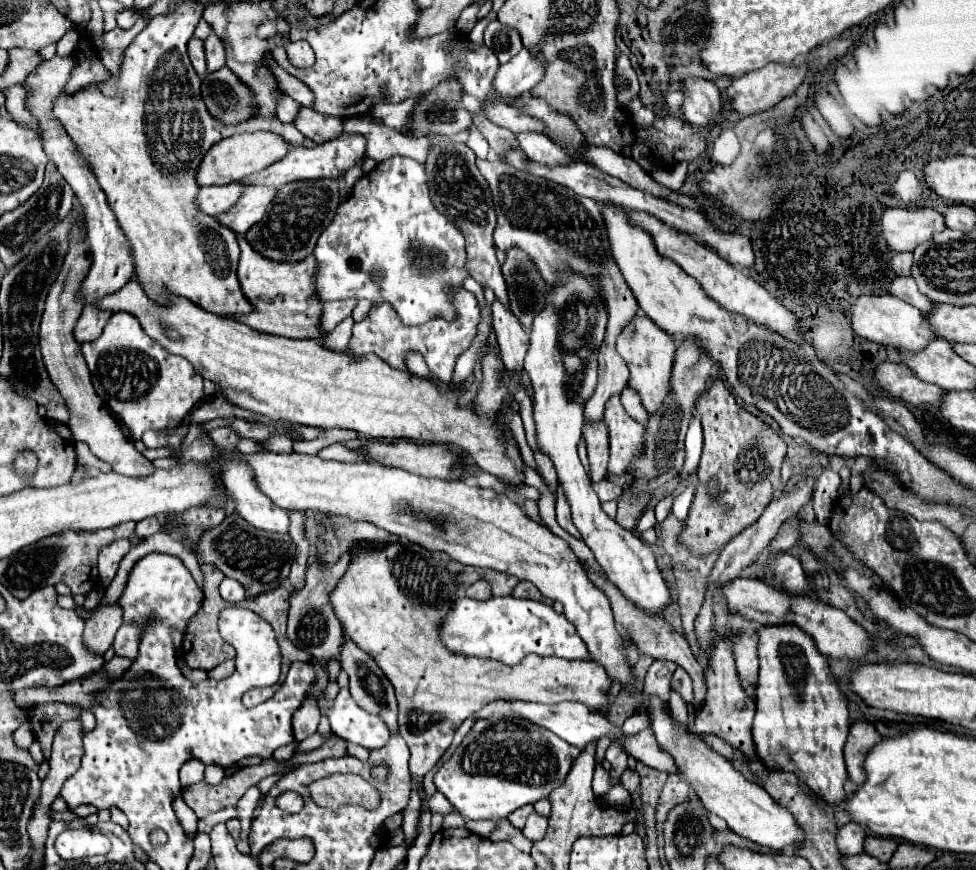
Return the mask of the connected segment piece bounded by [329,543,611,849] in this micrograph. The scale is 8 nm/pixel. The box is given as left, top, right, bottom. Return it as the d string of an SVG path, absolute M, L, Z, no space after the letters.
M389 543L383 547L365 547L357 545L351 551L351 561L343 577L337 581L333 591L329 593L329 601L335 609L335 615L339 617L339 623L343 625L343 631L351 637L351 641L361 647L365 653L369 653L385 677L395 687L395 695L399 701L399 733L407 741L411 751L411 785L413 793L409 797L407 809L403 811L403 833L407 841L407 849L413 847L415 835L417 835L417 823L419 823L419 807L421 807L421 789L423 789L423 775L431 771L441 755L447 751L447 747L453 741L453 733L459 729L459 725L477 713L485 703L491 703L495 699L511 699L511 701L537 701L537 703L561 703L561 701L579 701L587 707L593 707L595 711L603 709L607 705L607 689L611 685L609 675L605 669L595 661L563 661L559 657L539 657L539 655L527 655L519 665L505 665L493 659L477 659L477 657L463 657L449 653L437 635L437 625L441 617L451 607L453 597L457 595L457 587L451 581L449 571L441 561L435 559L433 553L429 553L423 547L413 545L399 545Z

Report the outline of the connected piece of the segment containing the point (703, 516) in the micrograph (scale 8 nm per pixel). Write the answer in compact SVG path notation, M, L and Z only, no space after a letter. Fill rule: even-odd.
M715 379L711 387L699 395L695 411L701 415L705 445L697 471L699 491L689 509L681 541L693 553L707 555L721 549L763 513L773 491L781 485L781 463L787 453L787 443L767 423L745 411L721 379ZM709 477L719 479L719 499L707 503L703 489Z

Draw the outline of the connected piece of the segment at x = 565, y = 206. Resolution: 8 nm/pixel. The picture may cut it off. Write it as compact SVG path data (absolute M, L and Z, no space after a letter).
M477 159L477 167L481 175L491 185L495 213L497 213L497 227L493 233L495 247L501 251L507 249L523 249L531 261L535 261L535 267L539 269L541 277L553 285L555 273L559 269L571 269L575 273L597 277L603 285L603 299L609 309L609 323L605 341L599 349L599 383L595 395L585 405L585 417L589 423L601 421L605 403L609 397L619 395L627 387L629 369L621 355L615 351L615 339L621 333L621 329L635 317L639 305L625 283L619 267L613 261L607 231L601 217L601 207L597 201L591 201L587 197L575 195L571 189L563 185L555 187L541 187L541 181L527 171L519 171L505 161L481 161Z

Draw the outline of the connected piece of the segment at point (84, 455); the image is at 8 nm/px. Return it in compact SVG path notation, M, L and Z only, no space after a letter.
M75 443L75 449L77 449L77 463L81 463L81 465L89 465L89 467L97 467L99 471L111 471L111 467L105 463L105 461L101 461L101 459L97 459L91 451L89 451L89 447L85 445L85 443Z

